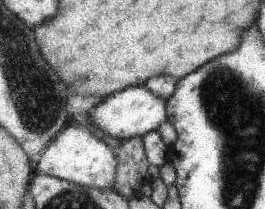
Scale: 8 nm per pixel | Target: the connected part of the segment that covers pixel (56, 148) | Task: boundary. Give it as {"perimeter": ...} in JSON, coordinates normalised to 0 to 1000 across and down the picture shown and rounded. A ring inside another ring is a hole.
{"perimeter":[[[272,579],[143,761],[132,775],[132,828],[328,895],[426,900],[445,833],[445,761],[430,718],[419,718],[389,670],[358,660],[328,612]]]}

